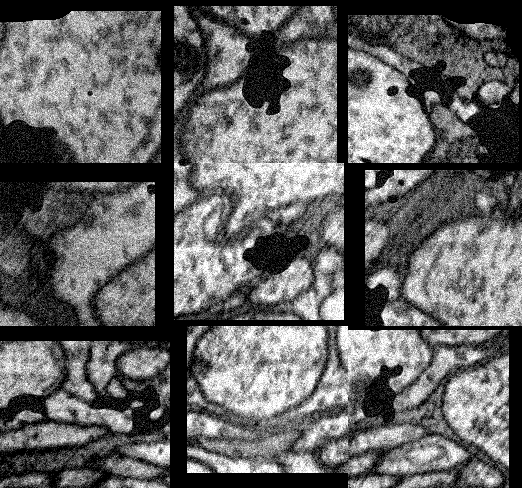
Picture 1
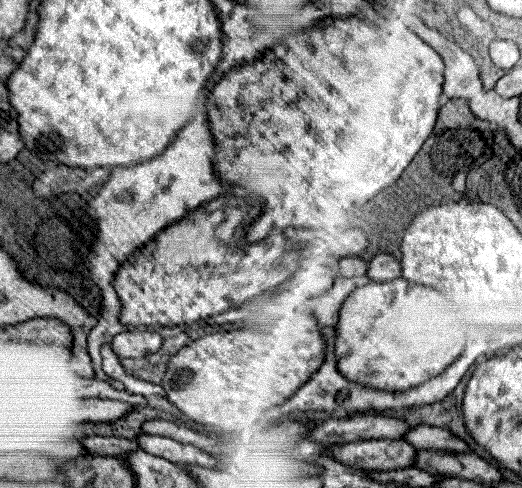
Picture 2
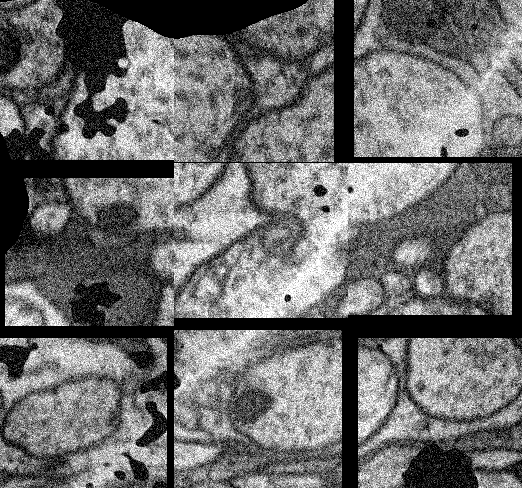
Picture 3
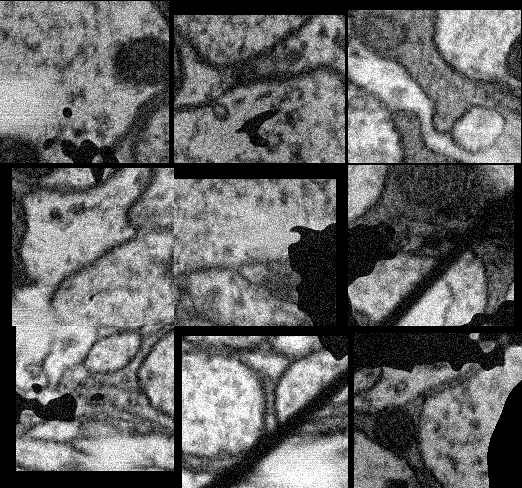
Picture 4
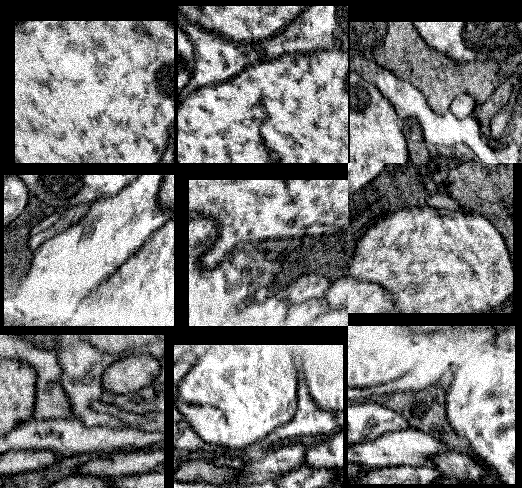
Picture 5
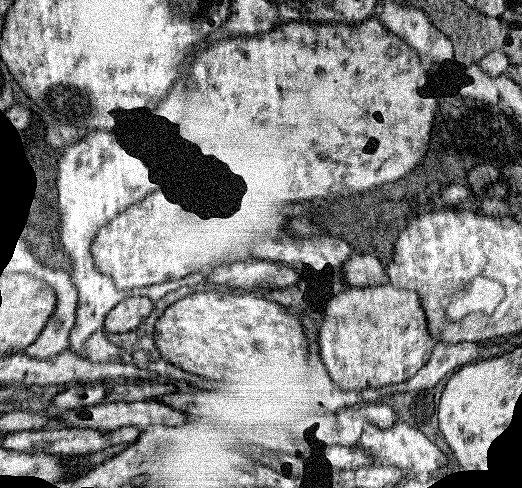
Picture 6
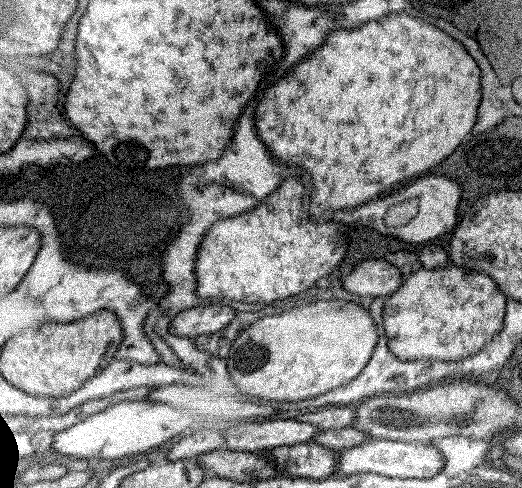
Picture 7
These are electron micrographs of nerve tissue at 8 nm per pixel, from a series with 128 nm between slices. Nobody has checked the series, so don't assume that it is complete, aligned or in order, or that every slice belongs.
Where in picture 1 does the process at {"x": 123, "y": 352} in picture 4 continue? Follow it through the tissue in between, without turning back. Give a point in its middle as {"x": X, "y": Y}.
{"x": 142, "y": 364}

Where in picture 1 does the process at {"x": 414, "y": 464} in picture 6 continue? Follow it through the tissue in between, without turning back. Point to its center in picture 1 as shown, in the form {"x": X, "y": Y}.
{"x": 476, "y": 473}

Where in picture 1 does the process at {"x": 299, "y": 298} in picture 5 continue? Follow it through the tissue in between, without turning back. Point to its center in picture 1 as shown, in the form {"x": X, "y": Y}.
{"x": 328, "y": 261}

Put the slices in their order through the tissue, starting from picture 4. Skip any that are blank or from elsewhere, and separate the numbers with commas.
4, 6, 5, 1, 2, 3, 7

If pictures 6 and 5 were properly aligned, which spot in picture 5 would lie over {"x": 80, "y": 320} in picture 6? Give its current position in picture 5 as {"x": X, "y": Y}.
{"x": 58, "y": 394}

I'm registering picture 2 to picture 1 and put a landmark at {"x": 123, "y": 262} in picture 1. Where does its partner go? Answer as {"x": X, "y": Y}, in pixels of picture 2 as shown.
{"x": 127, "y": 242}

